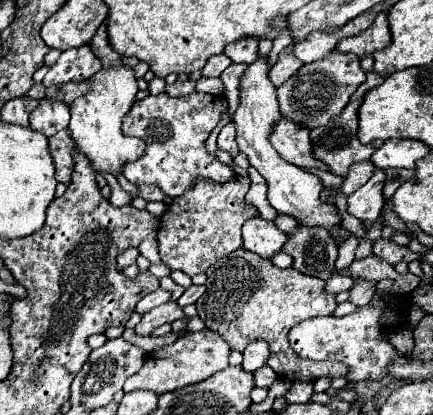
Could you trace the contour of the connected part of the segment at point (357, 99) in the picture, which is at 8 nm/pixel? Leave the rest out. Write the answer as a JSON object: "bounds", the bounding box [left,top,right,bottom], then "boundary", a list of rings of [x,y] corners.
{"bounds":[310,71,384,177],"boundary":[[[372,71],[372,73],[366,73],[366,81],[364,81],[364,85],[360,85],[360,87],[356,89],[356,93],[350,97],[348,105],[342,109],[342,113],[340,113],[338,117],[334,117],[330,123],[326,123],[324,127],[316,127],[316,129],[310,131],[312,155],[314,155],[316,159],[320,159],[320,161],[328,167],[330,173],[344,177],[344,175],[348,173],[350,165],[368,161],[368,159],[372,157],[372,153],[376,151],[378,145],[374,145],[374,143],[370,143],[370,145],[362,145],[362,143],[358,141],[358,137],[356,137],[356,131],[358,131],[358,107],[360,107],[360,103],[362,103],[364,93],[366,93],[368,89],[380,85],[382,81],[384,81],[382,75],[378,75],[378,73],[374,73],[374,71]]]}

